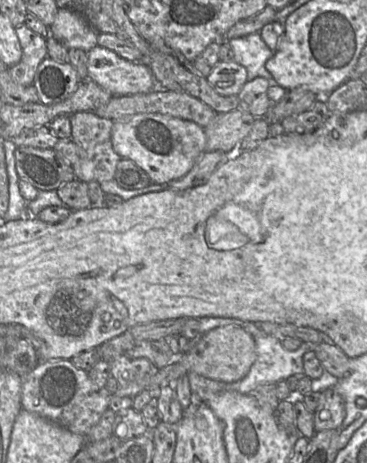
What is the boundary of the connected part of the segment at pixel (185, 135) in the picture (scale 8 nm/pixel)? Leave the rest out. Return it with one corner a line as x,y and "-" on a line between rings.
142,113
115,120
111,129
114,151
143,169
155,184
183,178
205,152
204,128
193,121
158,113

